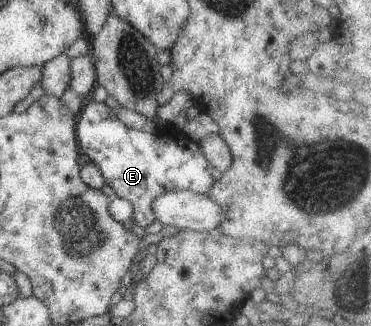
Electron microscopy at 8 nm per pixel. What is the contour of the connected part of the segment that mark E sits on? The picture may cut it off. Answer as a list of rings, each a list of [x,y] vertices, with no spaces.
[[[88,99],[80,112],[76,126],[78,144],[100,170],[103,182],[113,188],[120,198],[132,204],[133,222],[136,225],[144,229],[156,220],[152,202],[164,192],[188,189],[208,194],[215,181],[212,179],[213,167],[198,143],[185,135],[172,138],[160,136],[157,131],[145,132],[129,128],[118,119],[116,110],[105,102]]]

